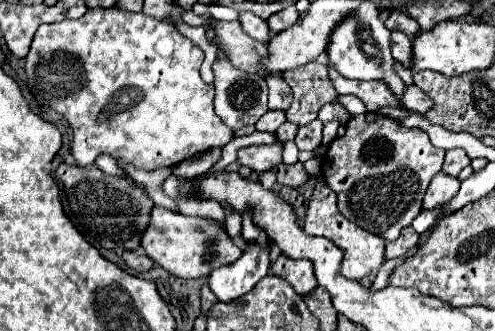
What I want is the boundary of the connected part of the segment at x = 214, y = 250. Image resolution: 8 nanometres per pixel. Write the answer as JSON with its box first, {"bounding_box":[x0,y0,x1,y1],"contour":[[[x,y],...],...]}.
{"bounding_box":[141,205,241,279],"contour":[[[159,205],[151,209],[151,225],[147,225],[147,233],[143,233],[141,249],[163,269],[181,279],[207,277],[213,269],[229,265],[231,261],[241,257],[241,249],[233,245],[221,223],[209,217],[191,217],[169,211]]]}

